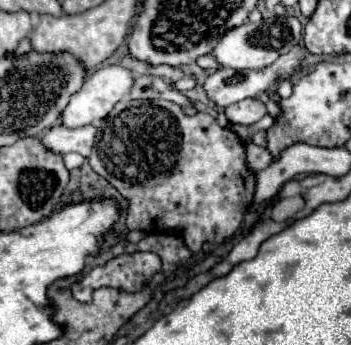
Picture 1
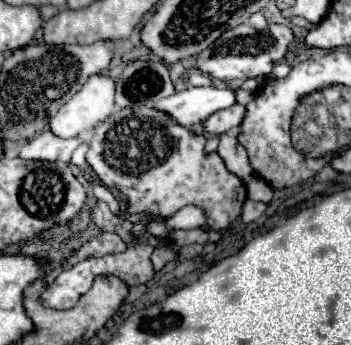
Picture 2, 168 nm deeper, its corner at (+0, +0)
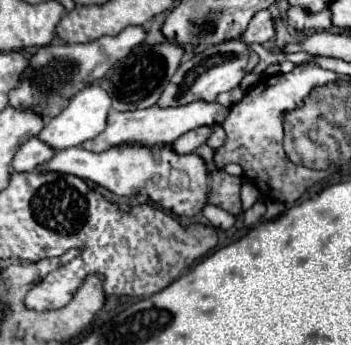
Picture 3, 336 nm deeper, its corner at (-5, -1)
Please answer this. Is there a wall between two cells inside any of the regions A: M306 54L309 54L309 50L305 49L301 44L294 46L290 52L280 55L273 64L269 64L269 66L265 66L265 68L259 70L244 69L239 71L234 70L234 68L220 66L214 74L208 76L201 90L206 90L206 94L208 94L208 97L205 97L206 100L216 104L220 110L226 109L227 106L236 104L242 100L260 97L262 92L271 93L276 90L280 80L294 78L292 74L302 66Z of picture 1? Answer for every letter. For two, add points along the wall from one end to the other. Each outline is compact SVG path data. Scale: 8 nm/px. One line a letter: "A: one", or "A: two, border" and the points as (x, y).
A: one

